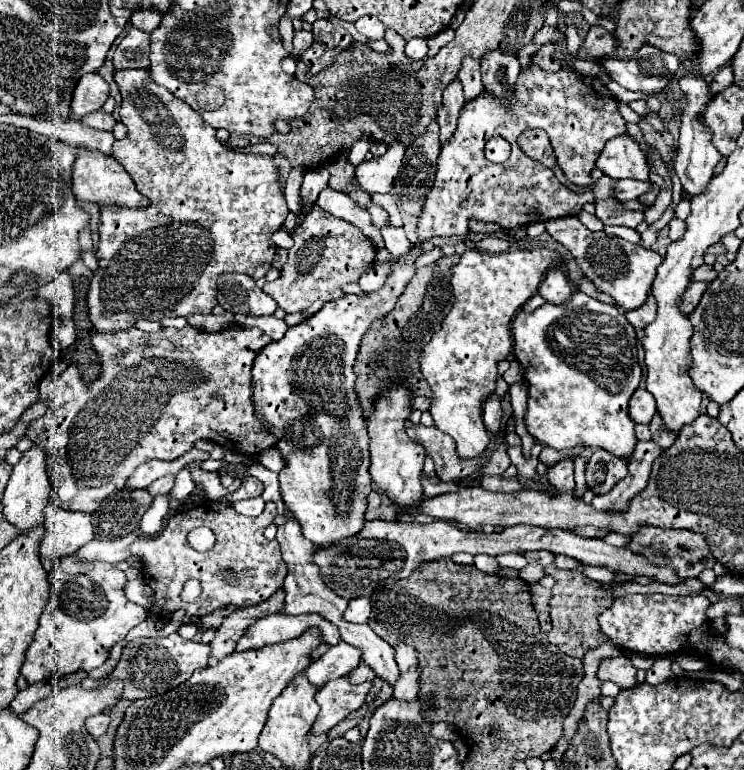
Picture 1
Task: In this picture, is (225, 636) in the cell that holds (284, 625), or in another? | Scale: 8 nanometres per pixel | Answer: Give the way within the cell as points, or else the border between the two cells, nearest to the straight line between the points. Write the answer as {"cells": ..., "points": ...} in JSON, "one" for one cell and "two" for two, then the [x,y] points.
{"cells":"two","points":[[235,652],[234,648],[238,640],[250,626],[254,625],[256,620],[261,620],[266,616],[271,616],[281,611]]}

